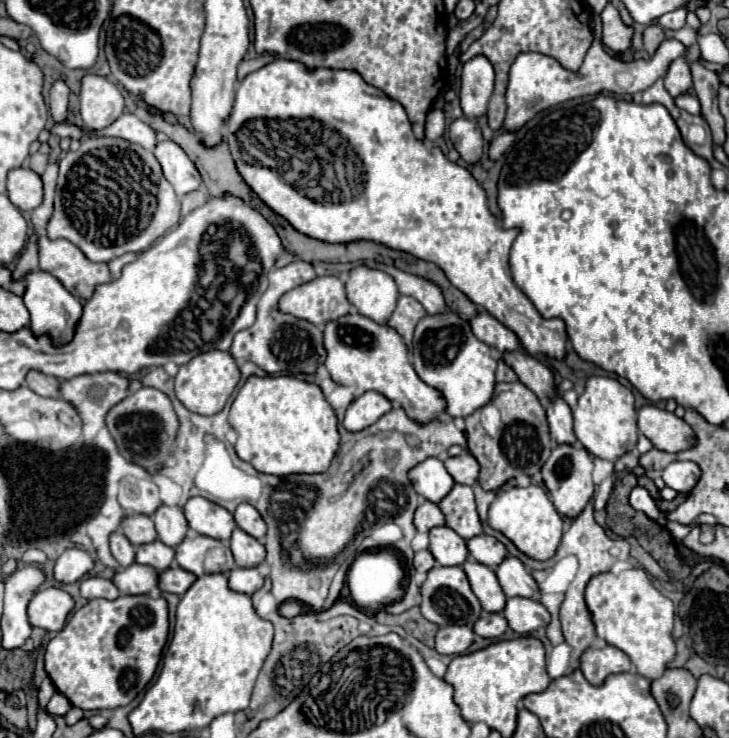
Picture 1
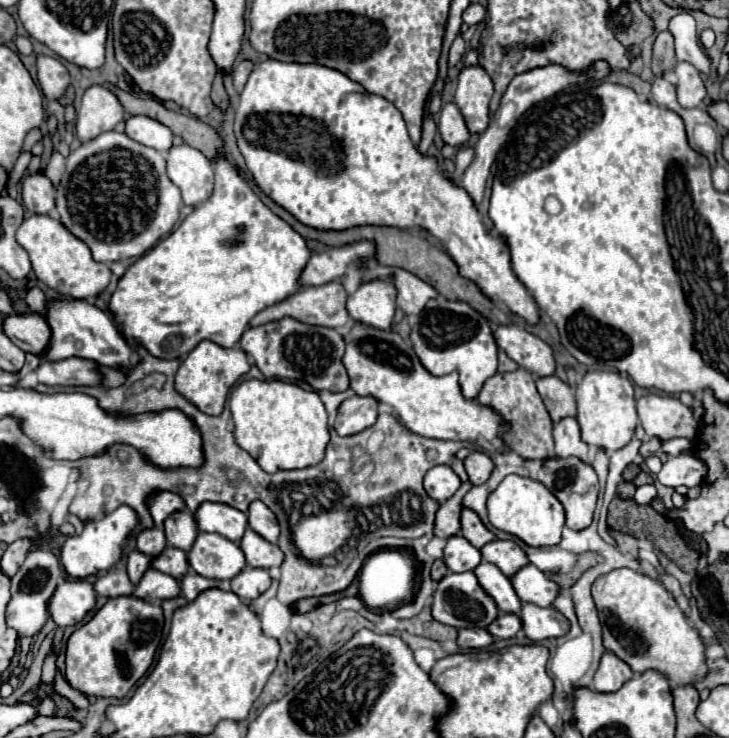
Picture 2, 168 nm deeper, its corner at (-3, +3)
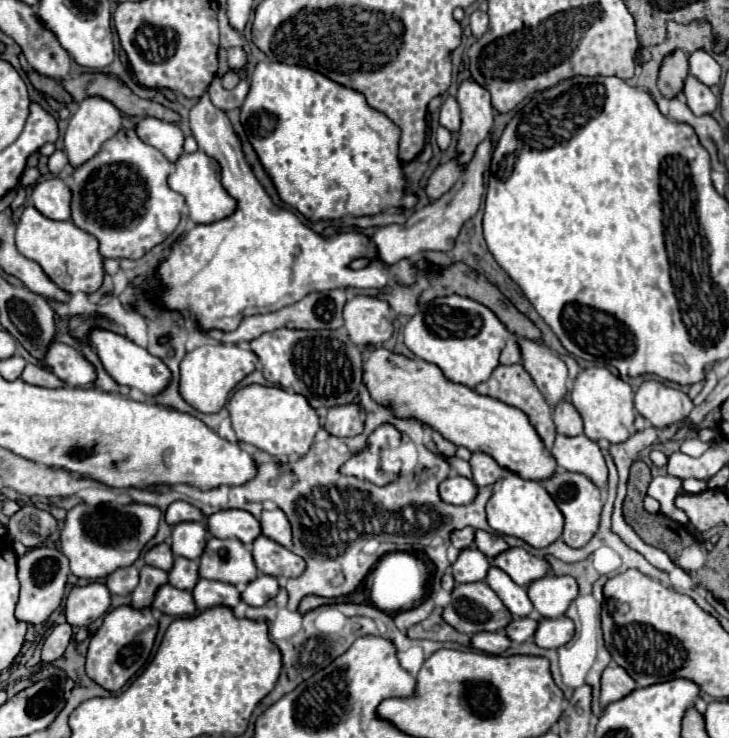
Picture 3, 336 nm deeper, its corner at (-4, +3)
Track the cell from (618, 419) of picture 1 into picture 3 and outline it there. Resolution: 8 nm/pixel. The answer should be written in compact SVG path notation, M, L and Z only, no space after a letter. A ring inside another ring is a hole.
M593 366L581 370L571 390L571 404L577 408L577 412L583 418L585 436L593 442L605 438L611 444L617 444L617 442L625 442L633 434L633 420L635 420L633 390L627 382L613 376L607 368Z

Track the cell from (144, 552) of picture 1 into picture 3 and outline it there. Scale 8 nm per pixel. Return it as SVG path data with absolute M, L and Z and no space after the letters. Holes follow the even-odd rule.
M177 556L173 562L173 568L169 570L169 584L179 590L193 590L197 580L199 580L197 560Z

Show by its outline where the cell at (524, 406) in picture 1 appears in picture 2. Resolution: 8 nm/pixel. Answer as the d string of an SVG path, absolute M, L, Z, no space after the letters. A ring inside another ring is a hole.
M518 368L518 370L506 372L506 374L494 374L492 378L488 378L484 382L484 386L478 394L478 402L492 406L494 410L498 410L504 416L504 420L508 420L512 424L510 432L504 438L512 452L516 452L528 460L546 460L546 458L554 456L552 420L536 390L534 376L528 370Z

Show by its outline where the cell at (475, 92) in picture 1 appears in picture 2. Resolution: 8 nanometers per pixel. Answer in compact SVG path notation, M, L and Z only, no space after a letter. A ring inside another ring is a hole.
M470 66L460 72L454 102L460 108L470 134L482 134L488 128L488 104L492 94L494 86L484 68Z

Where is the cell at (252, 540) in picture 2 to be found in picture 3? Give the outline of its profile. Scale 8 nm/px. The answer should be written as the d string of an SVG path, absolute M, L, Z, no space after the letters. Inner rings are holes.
M257 536L251 544L251 554L259 572L269 576L295 578L305 570L305 560L287 550L285 546L273 542L267 536Z

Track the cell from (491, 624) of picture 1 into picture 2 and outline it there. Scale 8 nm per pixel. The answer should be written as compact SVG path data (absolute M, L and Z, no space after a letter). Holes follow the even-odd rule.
M500 612L500 616L488 626L488 632L496 638L512 638L512 636L516 636L516 632L520 628L522 628L522 622L516 614Z

